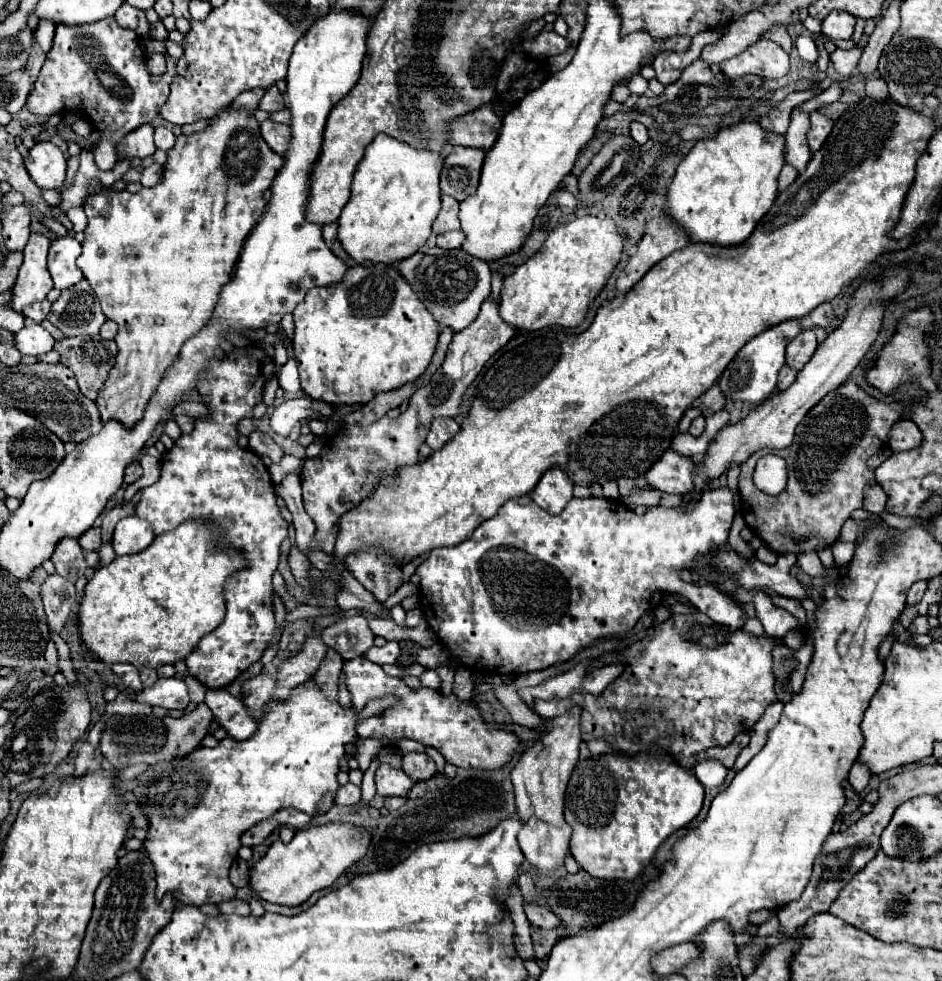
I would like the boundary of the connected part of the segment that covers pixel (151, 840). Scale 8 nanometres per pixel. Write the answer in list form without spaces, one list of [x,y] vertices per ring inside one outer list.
[[[308,681],[308,685],[298,685],[298,689],[294,689],[294,693],[290,693],[288,699],[280,701],[280,703],[270,703],[266,705],[264,709],[264,717],[258,721],[258,733],[254,733],[254,737],[246,739],[246,741],[234,741],[230,737],[222,739],[216,747],[208,749],[208,747],[198,747],[194,749],[192,753],[184,755],[184,757],[176,757],[172,761],[162,761],[158,765],[152,765],[148,769],[144,769],[138,777],[136,777],[136,785],[132,789],[132,795],[134,795],[134,801],[140,805],[140,811],[148,817],[150,821],[150,827],[148,827],[148,835],[144,839],[144,849],[148,853],[148,859],[152,861],[154,865],[154,873],[156,873],[156,897],[160,899],[164,893],[172,893],[174,899],[178,899],[180,903],[186,903],[186,905],[204,905],[204,903],[222,903],[222,901],[230,901],[236,897],[236,887],[230,883],[228,879],[228,871],[230,871],[230,865],[232,861],[238,857],[238,847],[240,847],[240,835],[256,825],[258,821],[262,819],[268,819],[272,817],[278,809],[282,807],[294,807],[298,811],[304,811],[308,813],[310,817],[316,815],[316,805],[320,801],[320,797],[324,793],[336,793],[338,791],[338,781],[336,781],[336,773],[338,773],[338,761],[344,753],[344,745],[346,743],[354,743],[358,741],[358,733],[356,733],[356,723],[362,721],[362,719],[368,719],[368,717],[374,717],[374,715],[380,715],[384,709],[388,709],[390,705],[394,705],[396,697],[394,695],[386,695],[382,699],[374,699],[370,701],[360,713],[354,711],[354,709],[342,709],[336,701],[328,701],[324,697],[324,693],[318,689],[318,685],[314,681]]]

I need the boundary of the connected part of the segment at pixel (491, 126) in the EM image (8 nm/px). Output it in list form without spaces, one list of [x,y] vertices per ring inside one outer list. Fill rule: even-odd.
[[[484,105],[456,119],[450,125],[452,125],[452,137],[450,137],[452,145],[478,147],[488,151],[498,139],[498,129],[502,129],[502,117],[494,113],[492,105]]]

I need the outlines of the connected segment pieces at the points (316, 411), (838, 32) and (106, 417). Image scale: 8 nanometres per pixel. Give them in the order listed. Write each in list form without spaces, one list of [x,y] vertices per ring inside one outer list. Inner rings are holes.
[[[300,397],[300,399],[292,399],[276,405],[270,415],[270,425],[278,435],[288,435],[298,421],[312,419],[312,417],[330,417],[332,411],[334,411],[332,405],[324,401]]]
[[[832,11],[822,21],[822,35],[828,35],[832,39],[850,39],[854,33],[856,17],[846,11]]]
[[[222,109],[222,113],[214,115],[208,121],[208,127],[200,133],[194,135],[180,135],[176,139],[176,145],[168,151],[168,161],[164,165],[164,173],[162,179],[154,185],[154,187],[144,187],[138,193],[128,193],[128,191],[114,191],[114,189],[104,189],[100,195],[92,195],[84,201],[84,211],[88,215],[88,227],[84,231],[86,239],[82,243],[82,255],[78,257],[76,265],[78,269],[84,273],[84,279],[90,283],[90,287],[94,289],[94,293],[100,299],[102,311],[108,319],[118,323],[118,333],[116,333],[116,345],[118,345],[118,357],[114,363],[114,369],[110,369],[110,377],[106,379],[106,385],[102,387],[102,393],[98,393],[96,397],[96,405],[100,409],[100,417],[102,421],[120,421],[122,427],[132,427],[136,425],[136,421],[142,419],[142,413],[146,411],[146,405],[150,403],[152,393],[156,393],[162,377],[166,375],[166,369],[170,369],[170,365],[174,365],[182,345],[192,337],[192,333],[198,333],[198,329],[202,329],[202,325],[206,325],[206,321],[210,319],[216,303],[218,303],[218,295],[222,291],[222,287],[232,279],[232,271],[234,265],[240,257],[240,251],[244,247],[246,237],[250,235],[250,231],[256,227],[258,219],[264,215],[266,209],[266,201],[264,201],[264,191],[272,187],[272,181],[278,173],[278,169],[282,167],[282,155],[274,153],[266,141],[262,141],[260,135],[260,123],[254,119],[254,113],[248,109]]]

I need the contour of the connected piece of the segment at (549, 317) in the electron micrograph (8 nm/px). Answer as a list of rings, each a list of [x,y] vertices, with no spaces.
[[[578,215],[566,225],[558,225],[534,257],[504,277],[500,317],[520,331],[538,331],[550,325],[578,327],[588,313],[588,305],[600,295],[618,265],[622,243],[624,239],[608,217]]]

